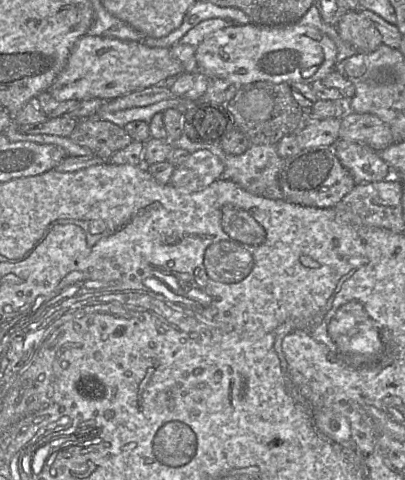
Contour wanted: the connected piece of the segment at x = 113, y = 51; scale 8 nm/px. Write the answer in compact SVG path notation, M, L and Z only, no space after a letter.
M86 34L77 41L66 66L55 78L48 91L58 101L69 99L82 101L93 98L106 101L153 85L170 82L183 72L185 70L182 63L171 55L170 48L151 48L140 42Z

